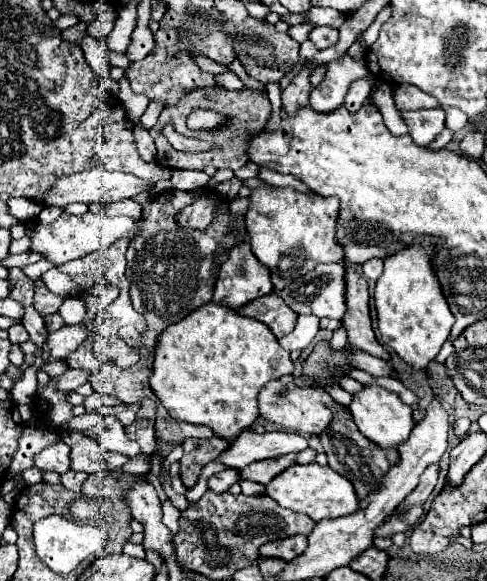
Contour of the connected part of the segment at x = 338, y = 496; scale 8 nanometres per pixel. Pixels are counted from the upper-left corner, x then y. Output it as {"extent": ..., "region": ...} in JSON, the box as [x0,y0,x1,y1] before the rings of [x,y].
{"extent":[265,463,359,523],"region":[[[309,463],[309,465],[291,465],[283,473],[279,473],[265,489],[265,495],[275,499],[279,505],[295,511],[295,513],[305,513],[309,515],[315,523],[321,519],[337,519],[343,515],[351,515],[359,509],[359,499],[355,495],[353,485],[335,473],[329,465],[319,465],[319,463]]]}

